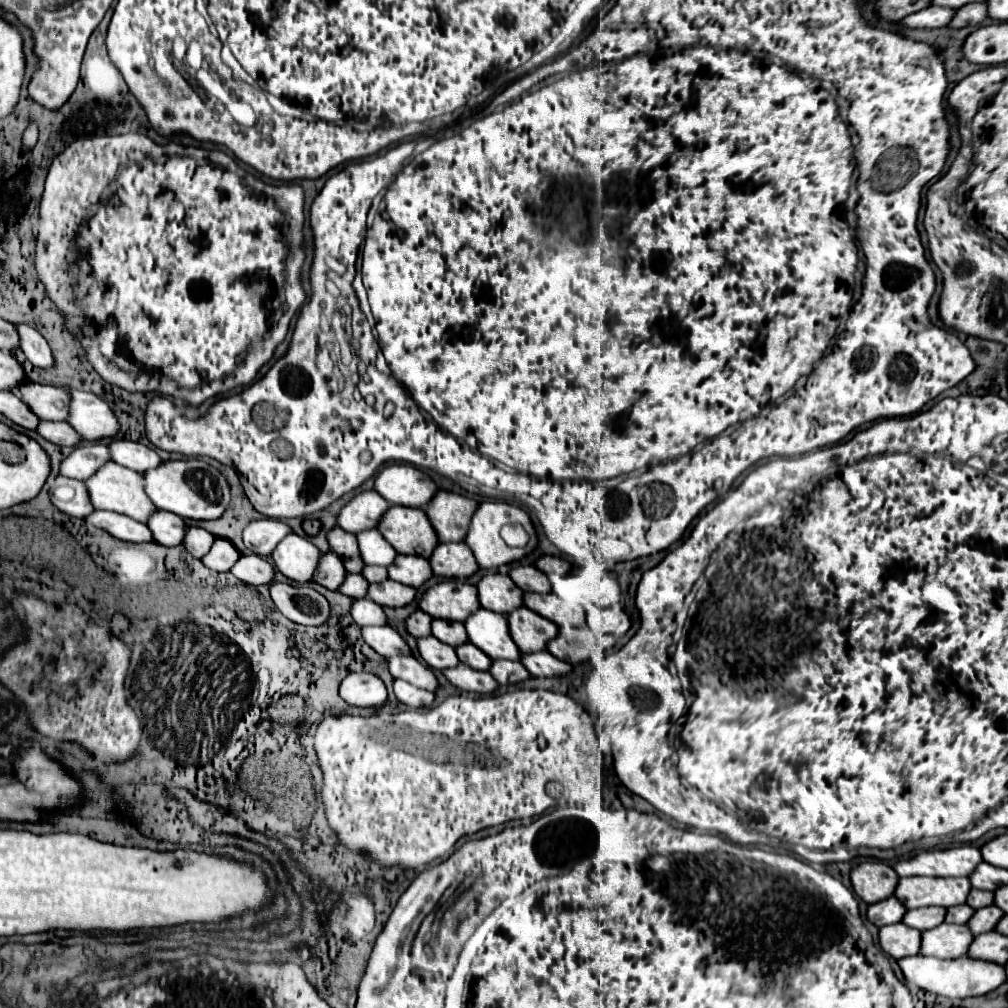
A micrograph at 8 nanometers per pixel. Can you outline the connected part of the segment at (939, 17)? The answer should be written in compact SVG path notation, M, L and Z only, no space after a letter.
M928 6L926 10L918 14L910 14L902 20L904 26L908 28L942 28L948 26L954 18L956 10L954 8L944 8L944 6Z

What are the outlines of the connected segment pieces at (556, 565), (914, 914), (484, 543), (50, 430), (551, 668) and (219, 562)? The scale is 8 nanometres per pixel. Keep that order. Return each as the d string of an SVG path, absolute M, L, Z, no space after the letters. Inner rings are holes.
M542 556L538 562L536 562L536 568L542 570L544 574L560 574L560 576L566 576L572 568L570 562L562 560L562 558L554 558L554 556Z
M928 906L928 908L916 908L916 910L908 910L906 912L906 918L902 920L904 924L908 924L910 928L916 928L916 930L930 930L930 928L936 928L944 922L944 916L946 916L946 908L940 908L940 906Z
M486 500L486 502L482 502L478 506L476 514L472 516L472 524L470 524L470 530L468 530L468 536L466 536L466 544L472 548L480 568L498 568L502 564L510 564L510 562L522 560L528 554L532 554L536 550L536 546L538 546L538 536L536 536L536 530L534 530L534 524L532 524L528 512L524 512L522 508L512 506L512 504L498 504L498 502ZM506 524L522 524L526 528L526 532L530 534L530 544L526 548L510 548L500 538L500 528L506 526Z
M42 420L36 432L40 436L44 436L46 440L58 444L58 446L70 446L70 448L74 448L80 442L84 442L84 438L68 422L48 422L48 420Z
M542 650L538 654L524 654L522 664L528 668L532 676L538 676L538 678L554 678L554 676L564 676L572 672L572 664L558 660L548 650Z
M216 538L212 550L202 558L202 562L216 572L228 572L240 558L240 552L234 548L232 542Z

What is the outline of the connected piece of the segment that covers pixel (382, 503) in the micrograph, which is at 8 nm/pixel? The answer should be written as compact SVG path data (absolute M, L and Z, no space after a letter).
M362 492L354 496L346 508L342 508L338 514L338 526L354 534L378 528L378 522L386 514L386 508L390 508L390 504L378 492Z

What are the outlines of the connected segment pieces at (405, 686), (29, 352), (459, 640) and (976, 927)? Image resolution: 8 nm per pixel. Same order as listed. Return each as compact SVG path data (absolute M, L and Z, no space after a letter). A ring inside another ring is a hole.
M396 680L396 682L394 682L394 694L396 694L396 698L398 698L402 704L406 704L406 706L410 706L410 708L414 708L414 710L432 706L432 702L434 702L434 698L436 698L432 692L420 690L420 688L416 688L416 686L404 682L404 680Z
M20 324L16 326L18 328L18 334L22 338L20 342L20 348L22 352L26 354L26 358L34 364L34 366L40 366L40 368L52 368L54 366L54 356L52 356L52 350L48 346L48 342L44 340L44 336L26 326L26 324Z
M434 620L432 622L432 636L438 638L444 644L450 644L452 648L462 646L468 642L466 628L462 622L448 622L448 620Z
M986 906L986 908L976 910L976 914L970 918L968 926L970 926L970 930L974 930L976 936L982 932L992 932L1002 916L1004 916L1004 912L998 906Z

